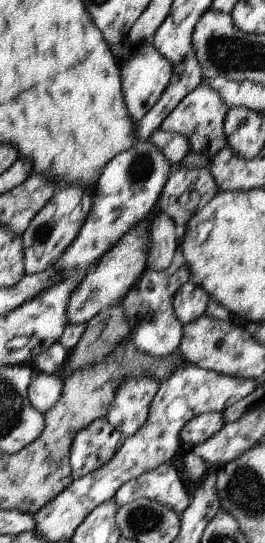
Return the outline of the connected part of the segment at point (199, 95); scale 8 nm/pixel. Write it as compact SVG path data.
M203 82L177 106L170 116L164 120L160 129L175 132L185 136L189 142L189 152L203 154L209 160L213 159L224 147L228 146L223 133L223 122L228 107L220 95Z

